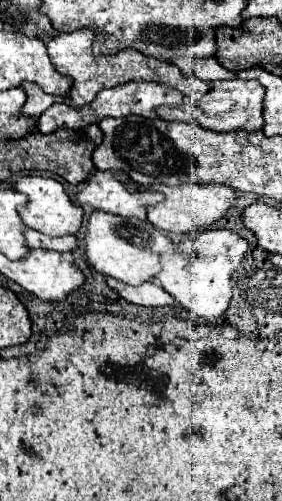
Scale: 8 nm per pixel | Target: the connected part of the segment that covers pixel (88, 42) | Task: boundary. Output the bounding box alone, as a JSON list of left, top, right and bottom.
[22,29,210,117]

